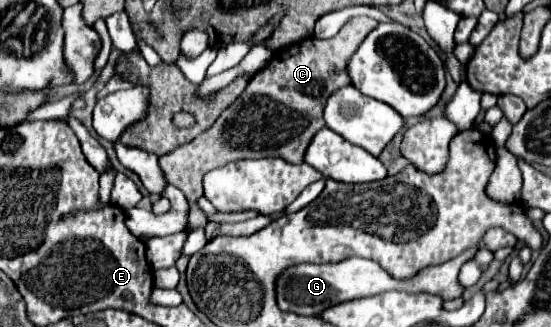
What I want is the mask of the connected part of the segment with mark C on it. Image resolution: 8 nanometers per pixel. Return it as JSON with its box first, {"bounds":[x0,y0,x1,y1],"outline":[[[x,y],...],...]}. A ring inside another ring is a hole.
{"bounds":[160,16,378,228],"outline":[[[356,16],[350,18],[344,28],[330,40],[318,40],[318,38],[306,38],[304,42],[298,42],[296,46],[288,46],[288,50],[274,52],[272,60],[264,70],[260,70],[252,80],[248,82],[242,96],[228,108],[220,118],[214,122],[214,128],[202,132],[192,142],[176,148],[172,154],[166,154],[160,158],[160,168],[164,170],[168,182],[184,192],[190,204],[190,216],[188,216],[188,228],[204,228],[208,224],[208,216],[198,206],[198,200],[204,196],[202,190],[202,178],[206,172],[224,166],[226,162],[234,158],[268,158],[268,156],[280,156],[292,164],[302,164],[306,148],[312,142],[312,136],[326,126],[324,122],[324,106],[330,94],[340,90],[342,86],[352,84],[348,74],[348,60],[358,50],[358,46],[364,42],[368,32],[372,32],[378,26],[376,20],[368,16]]]}

